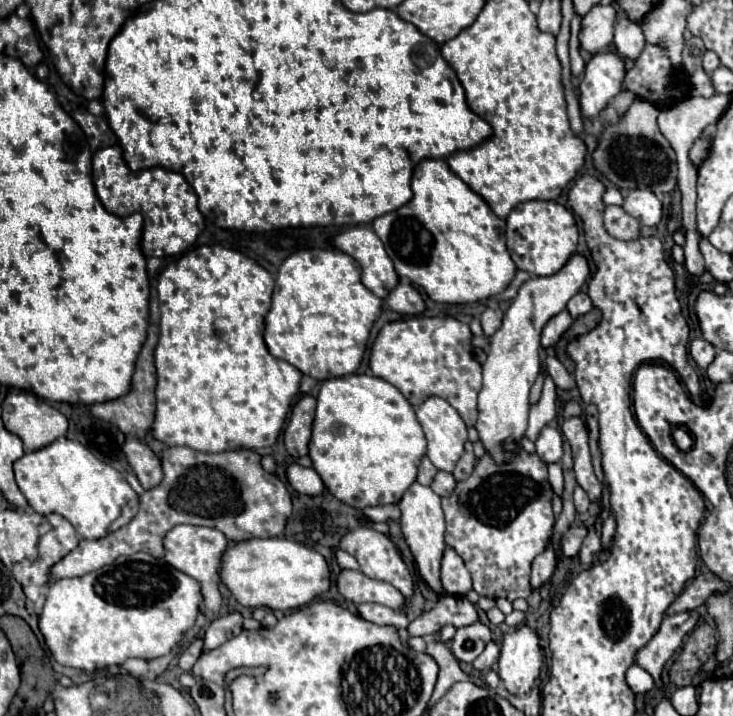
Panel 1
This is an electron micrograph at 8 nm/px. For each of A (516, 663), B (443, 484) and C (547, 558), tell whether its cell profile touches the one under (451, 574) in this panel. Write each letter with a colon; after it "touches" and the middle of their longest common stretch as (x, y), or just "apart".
A: apart
B: apart
C: apart

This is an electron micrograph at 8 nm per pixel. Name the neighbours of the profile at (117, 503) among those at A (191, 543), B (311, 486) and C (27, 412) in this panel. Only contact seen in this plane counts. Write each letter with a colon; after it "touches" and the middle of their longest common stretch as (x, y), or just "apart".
A: apart
B: apart
C: touches (46, 445)

